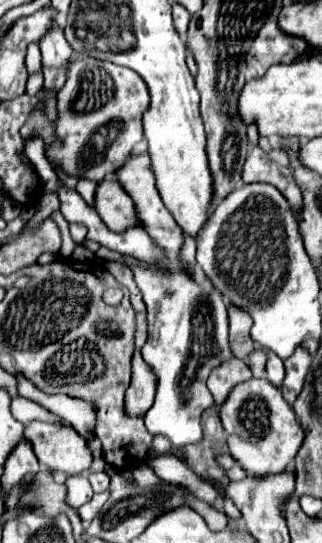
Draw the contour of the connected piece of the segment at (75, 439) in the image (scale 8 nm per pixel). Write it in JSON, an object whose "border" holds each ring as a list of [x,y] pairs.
{"border":[[[33,421],[25,427],[25,439],[31,441],[37,459],[51,471],[79,475],[89,471],[93,463],[87,441],[73,427]]]}

